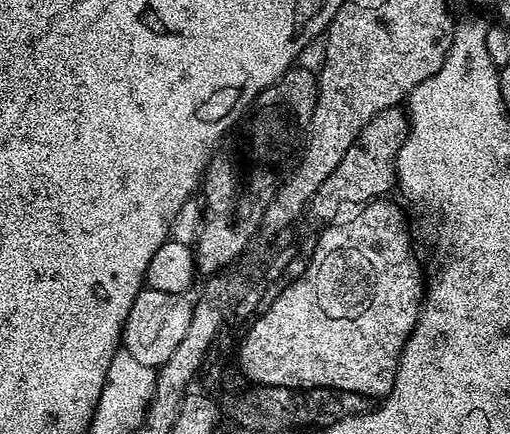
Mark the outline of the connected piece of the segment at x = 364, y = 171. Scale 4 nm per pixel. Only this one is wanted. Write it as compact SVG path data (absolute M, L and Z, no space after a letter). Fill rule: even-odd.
M396 106L377 114L361 130L361 134L355 140L349 150L345 150L345 158L341 158L337 170L317 186L309 205L310 215L315 215L323 222L331 222L346 204L362 206L370 201L386 197L387 192L396 187L395 158L399 155L403 139L407 136L409 127L408 117L402 107Z

